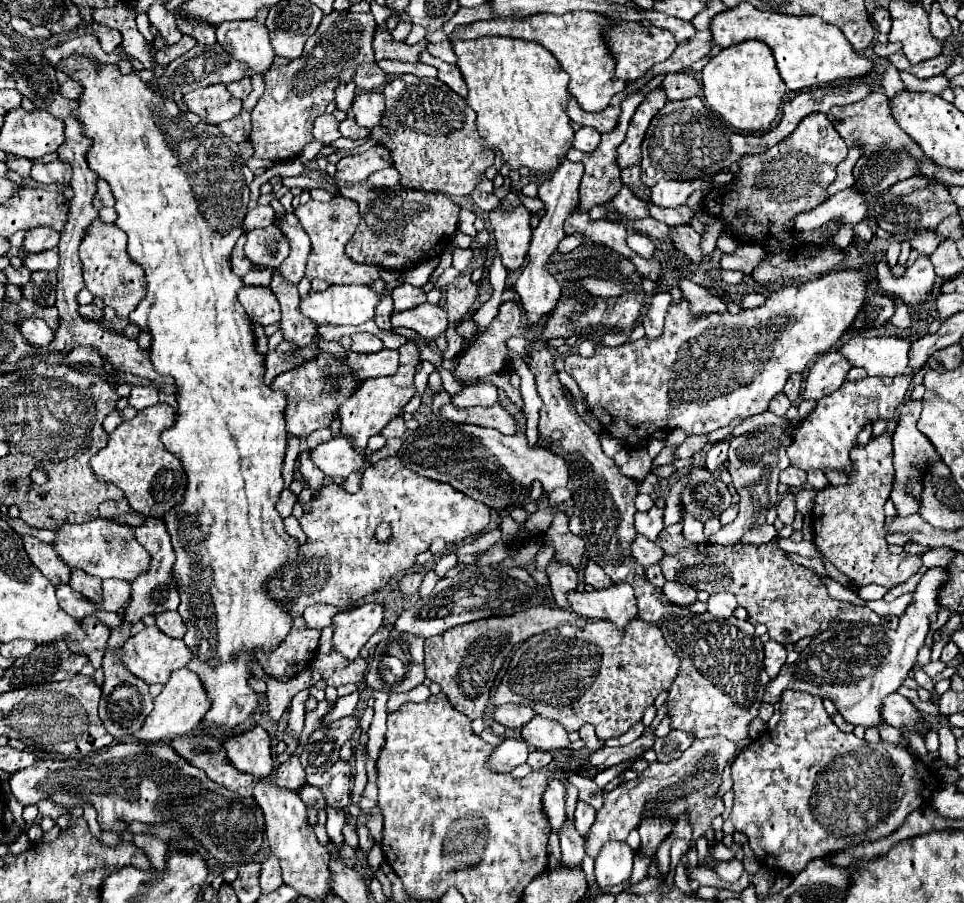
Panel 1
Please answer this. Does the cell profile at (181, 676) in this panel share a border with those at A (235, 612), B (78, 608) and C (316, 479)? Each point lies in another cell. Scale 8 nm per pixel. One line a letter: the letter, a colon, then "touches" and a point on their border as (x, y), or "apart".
A: touches (204, 689)
B: apart
C: apart

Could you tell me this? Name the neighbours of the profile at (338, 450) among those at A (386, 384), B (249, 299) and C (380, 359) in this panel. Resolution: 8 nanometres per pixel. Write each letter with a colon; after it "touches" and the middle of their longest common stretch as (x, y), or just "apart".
A: touches (352, 444)
B: apart
C: apart

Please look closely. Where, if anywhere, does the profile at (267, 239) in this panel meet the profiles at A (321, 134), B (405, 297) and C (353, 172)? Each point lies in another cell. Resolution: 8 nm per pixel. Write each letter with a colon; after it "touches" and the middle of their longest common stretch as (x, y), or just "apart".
A: apart
B: apart
C: apart

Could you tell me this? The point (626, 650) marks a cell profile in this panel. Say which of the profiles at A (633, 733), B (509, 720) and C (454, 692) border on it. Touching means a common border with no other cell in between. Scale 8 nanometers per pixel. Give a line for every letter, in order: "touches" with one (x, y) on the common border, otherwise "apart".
A: touches (624, 732)
B: touches (519, 704)
C: touches (543, 632)

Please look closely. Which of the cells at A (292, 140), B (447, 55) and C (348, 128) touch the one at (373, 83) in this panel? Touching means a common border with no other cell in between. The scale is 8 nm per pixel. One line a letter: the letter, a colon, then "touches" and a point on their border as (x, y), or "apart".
A: touches (360, 64)
B: apart
C: apart

